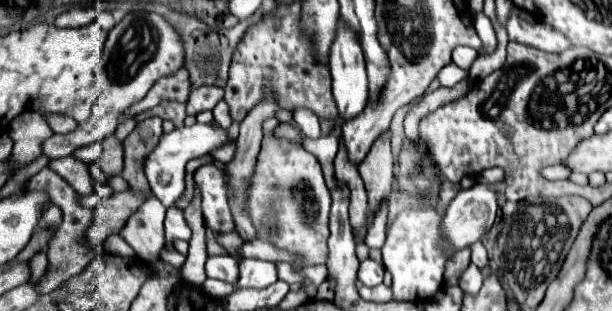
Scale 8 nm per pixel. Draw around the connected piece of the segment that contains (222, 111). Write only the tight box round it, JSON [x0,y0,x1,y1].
[212,101,232,129]

